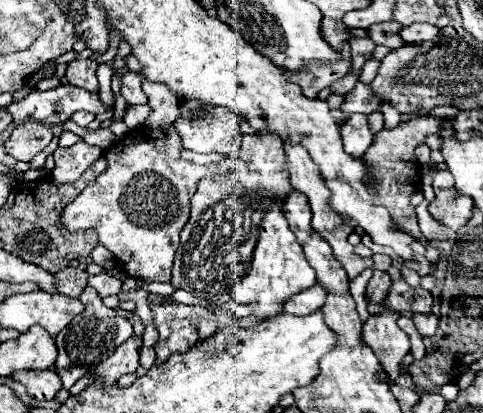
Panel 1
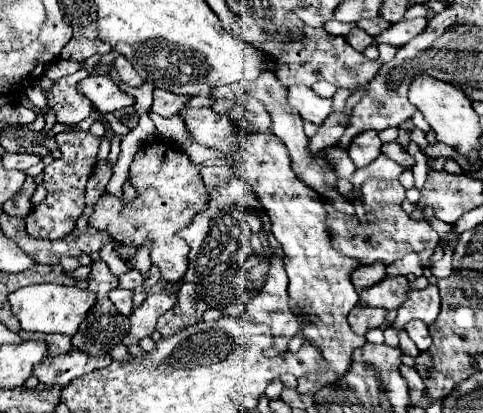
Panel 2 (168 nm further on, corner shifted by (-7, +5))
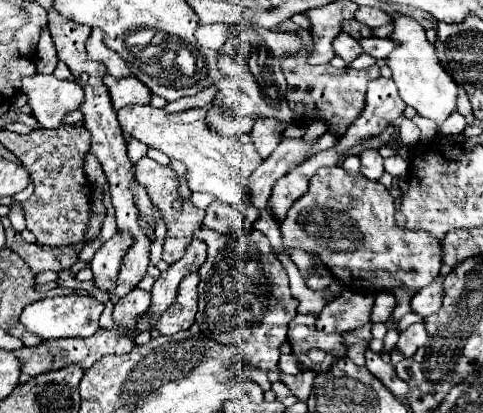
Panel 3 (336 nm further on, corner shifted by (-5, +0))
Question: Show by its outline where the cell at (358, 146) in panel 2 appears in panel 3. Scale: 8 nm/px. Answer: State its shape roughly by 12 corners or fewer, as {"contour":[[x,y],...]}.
{"contour":[[365,149],[361,175],[379,179],[383,175],[383,157],[377,149]]}

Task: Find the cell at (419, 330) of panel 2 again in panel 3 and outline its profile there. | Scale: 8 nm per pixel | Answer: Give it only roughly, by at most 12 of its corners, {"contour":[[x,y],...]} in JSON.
{"contour":[[423,323],[407,327],[397,341],[405,357],[427,343]]}

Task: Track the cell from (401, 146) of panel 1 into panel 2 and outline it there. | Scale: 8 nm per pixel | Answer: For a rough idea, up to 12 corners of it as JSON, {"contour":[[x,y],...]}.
{"contour":[[367,180],[359,218],[323,196],[331,244],[369,266],[417,252],[429,266],[439,236],[401,208],[399,180]]}

